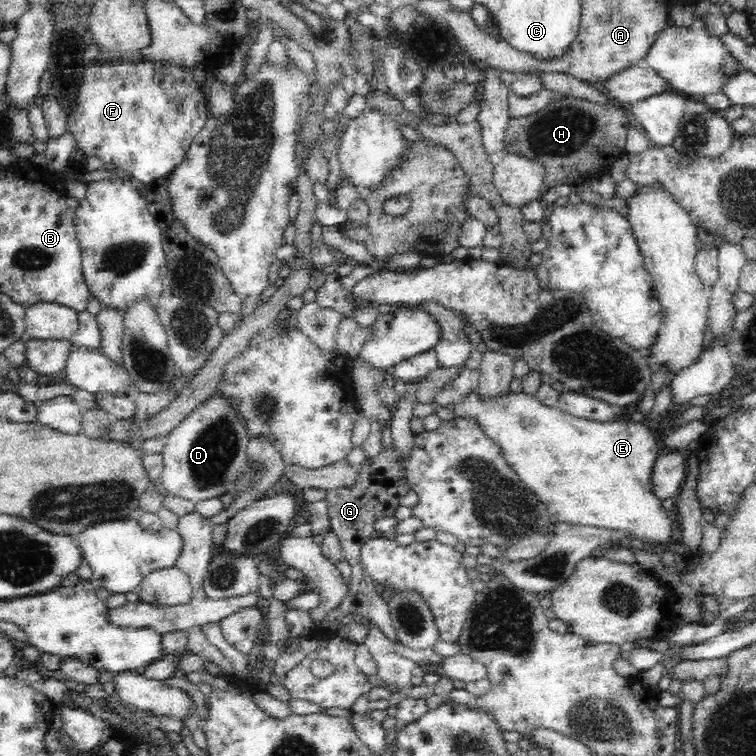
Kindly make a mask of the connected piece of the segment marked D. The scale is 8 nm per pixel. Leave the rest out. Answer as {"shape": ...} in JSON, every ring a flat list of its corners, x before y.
{"shape":[[209,397,166,436,163,472,159,478,164,490,171,496,195,503,234,490,236,478,248,465,248,443,243,421,233,413,231,401]]}

